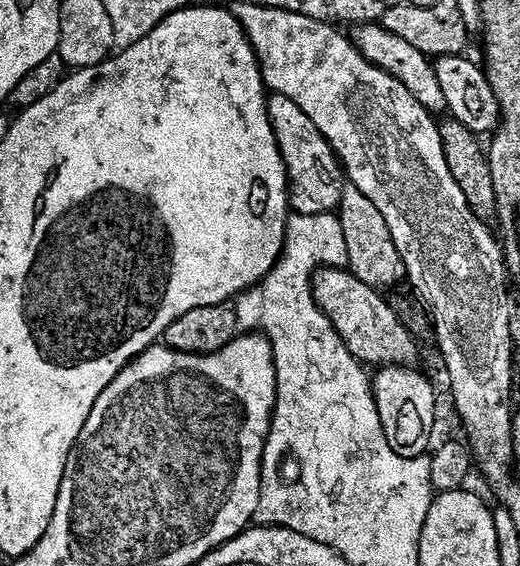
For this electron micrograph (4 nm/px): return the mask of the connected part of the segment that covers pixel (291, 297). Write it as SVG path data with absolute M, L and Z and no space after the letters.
M333 213L312 214L290 214L289 226L285 228L285 250L280 264L274 267L273 272L266 279L261 280L256 289L242 294L236 300L237 319L243 319L243 315L257 315L259 313L259 303L275 303L275 299L285 299L287 303L309 303L313 299L313 275L316 274L318 268L324 268L326 265L330 268L344 268L348 264L347 241L343 237L340 218Z

